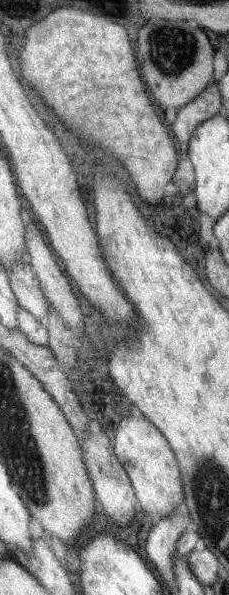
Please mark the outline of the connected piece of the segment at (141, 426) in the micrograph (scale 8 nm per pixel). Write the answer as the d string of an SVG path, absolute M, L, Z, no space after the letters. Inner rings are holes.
M139 413L125 415L119 421L119 427L113 437L113 451L131 481L131 487L139 501L141 513L149 515L151 519L155 515L157 517L173 515L175 507L185 497L183 495L185 489L181 489L181 483L179 483L181 471L177 471L179 463L177 463L177 457L171 449L169 441L165 441L165 435L145 415L139 415Z

